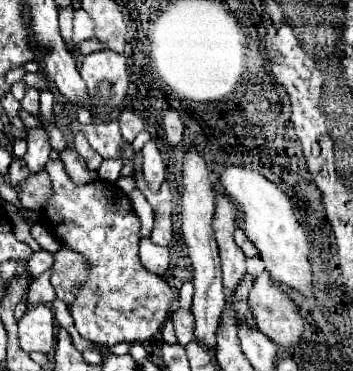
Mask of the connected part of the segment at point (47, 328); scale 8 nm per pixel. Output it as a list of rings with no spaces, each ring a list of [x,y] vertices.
[[[48,305],[28,307],[26,315],[18,321],[18,337],[20,347],[28,353],[52,353],[56,345],[54,335],[54,313]]]

